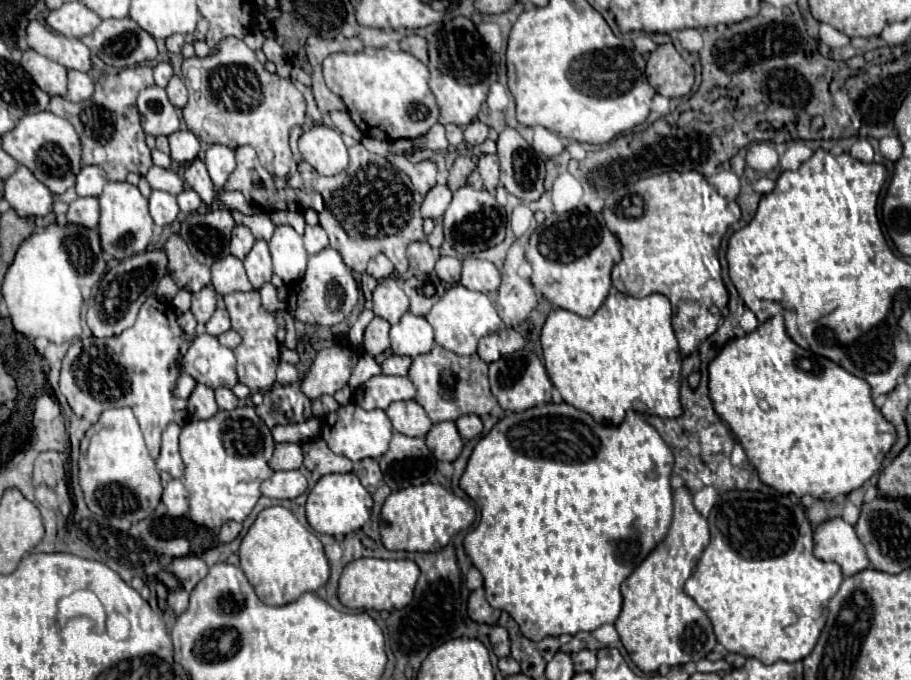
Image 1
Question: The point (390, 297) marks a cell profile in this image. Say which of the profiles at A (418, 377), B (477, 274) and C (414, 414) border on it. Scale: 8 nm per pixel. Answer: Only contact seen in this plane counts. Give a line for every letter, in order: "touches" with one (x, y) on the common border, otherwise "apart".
A: apart
B: apart
C: apart

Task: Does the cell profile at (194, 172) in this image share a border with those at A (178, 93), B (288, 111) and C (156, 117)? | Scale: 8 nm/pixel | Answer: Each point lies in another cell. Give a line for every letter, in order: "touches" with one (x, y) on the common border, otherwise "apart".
A: apart
B: apart
C: apart

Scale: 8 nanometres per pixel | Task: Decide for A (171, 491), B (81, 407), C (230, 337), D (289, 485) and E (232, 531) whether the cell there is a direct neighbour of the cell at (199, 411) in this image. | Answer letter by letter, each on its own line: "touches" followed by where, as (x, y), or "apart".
A: apart
B: touches (187, 409)
C: apart
D: apart
E: apart

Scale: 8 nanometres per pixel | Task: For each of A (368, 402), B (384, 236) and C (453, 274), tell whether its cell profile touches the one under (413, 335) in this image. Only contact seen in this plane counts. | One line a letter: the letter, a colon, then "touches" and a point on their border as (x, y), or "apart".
A: apart
B: apart
C: apart

